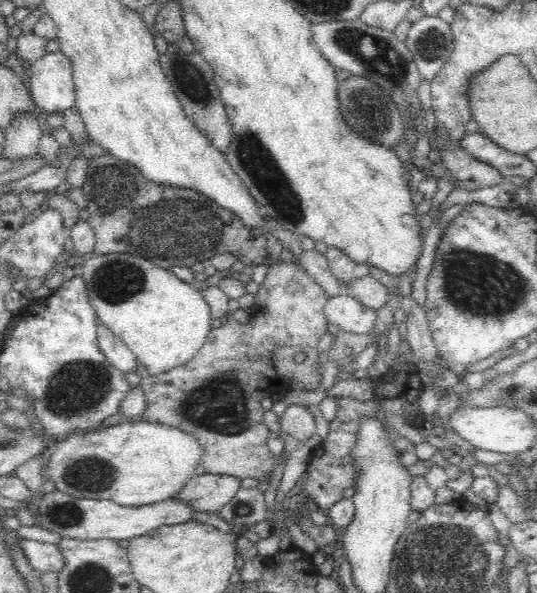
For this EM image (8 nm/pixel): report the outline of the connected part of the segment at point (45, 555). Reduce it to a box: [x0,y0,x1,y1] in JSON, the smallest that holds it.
[18,538,65,572]

